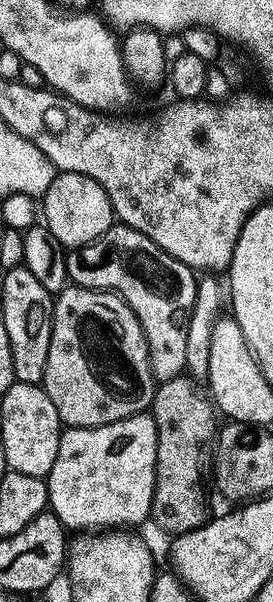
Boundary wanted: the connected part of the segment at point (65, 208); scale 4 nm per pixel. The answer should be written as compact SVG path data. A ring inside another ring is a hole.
M56 172L53 183L49 183L47 192L41 198L41 204L42 220L47 229L57 235L67 251L93 243L101 235L105 235L105 231L109 231L116 220L105 187L101 187L101 183L97 183L89 175L80 173Z

